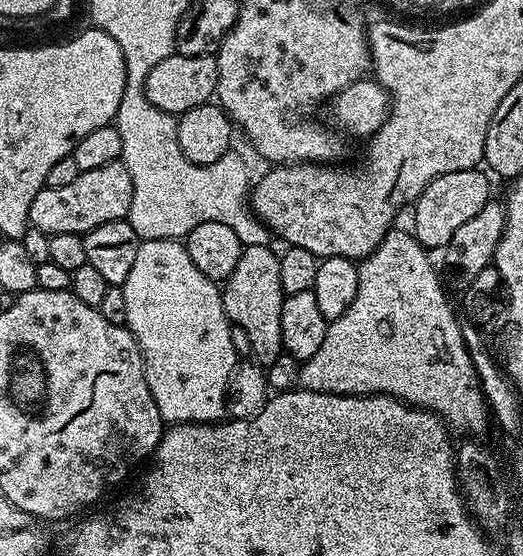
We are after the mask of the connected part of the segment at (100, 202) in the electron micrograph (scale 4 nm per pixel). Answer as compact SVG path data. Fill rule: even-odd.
M117 160L102 168L80 171L78 180L62 188L45 186L38 192L38 196L34 196L34 204L30 204L28 220L31 229L41 230L43 234L74 232L83 236L102 224L125 221L133 197L134 184L131 183L130 172L122 161Z

